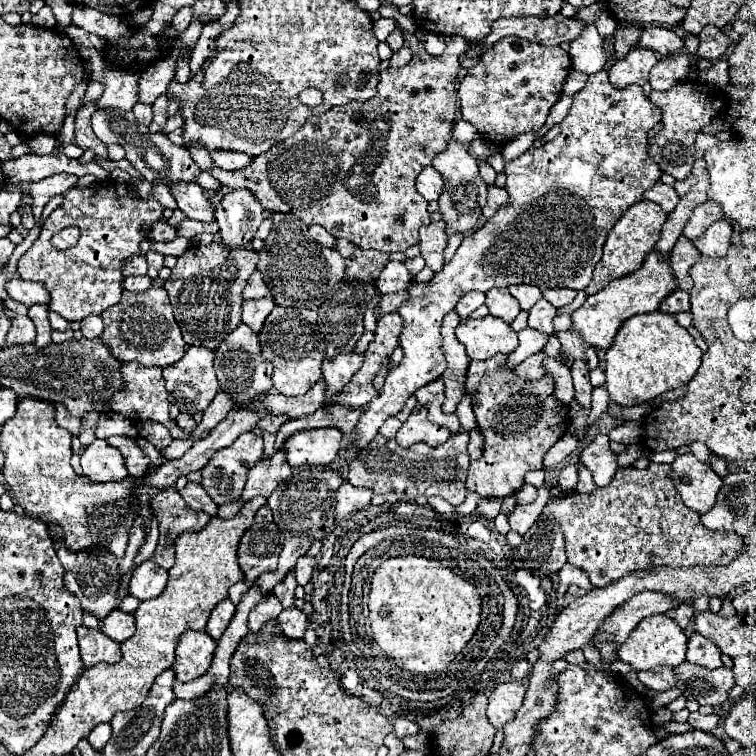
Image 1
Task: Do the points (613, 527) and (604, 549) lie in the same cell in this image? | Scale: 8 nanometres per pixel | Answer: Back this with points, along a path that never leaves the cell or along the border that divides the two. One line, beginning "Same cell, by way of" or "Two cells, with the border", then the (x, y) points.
Same cell, by way of (608, 537)

